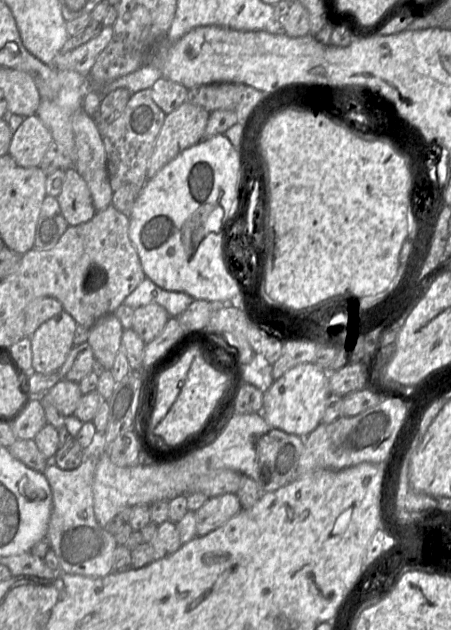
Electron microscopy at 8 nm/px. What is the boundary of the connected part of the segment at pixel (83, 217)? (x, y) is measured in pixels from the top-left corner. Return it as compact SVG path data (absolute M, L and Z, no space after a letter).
M75 168L66 170L65 181L57 200L69 226L86 223L96 214L90 189Z

